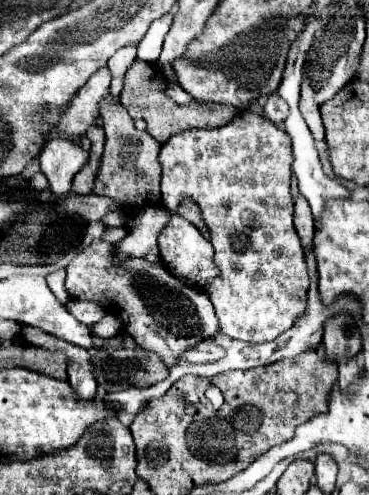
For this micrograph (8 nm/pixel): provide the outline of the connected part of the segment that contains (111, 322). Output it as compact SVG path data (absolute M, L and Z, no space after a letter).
M106 314L103 319L92 326L94 335L103 339L115 336L122 329L121 319L112 314Z

